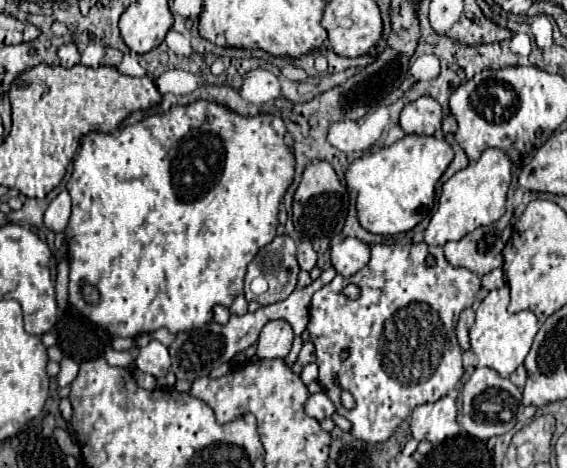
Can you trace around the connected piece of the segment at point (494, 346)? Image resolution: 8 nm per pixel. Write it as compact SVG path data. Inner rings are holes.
M508 286L490 290L490 294L480 302L480 306L476 310L476 322L470 328L472 352L478 356L478 366L494 368L502 376L510 376L524 362L526 354L530 352L532 340L540 328L534 312L522 310L522 312L510 314L508 312L508 300L510 300Z

